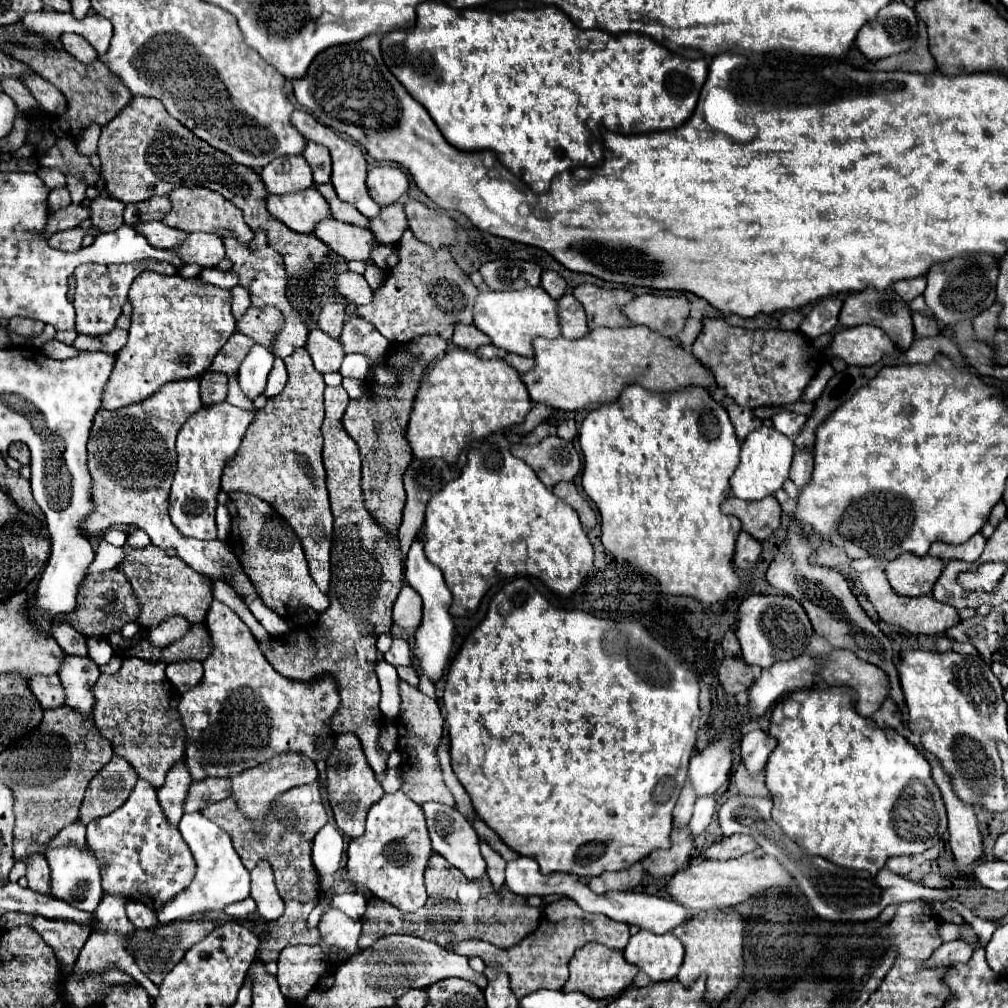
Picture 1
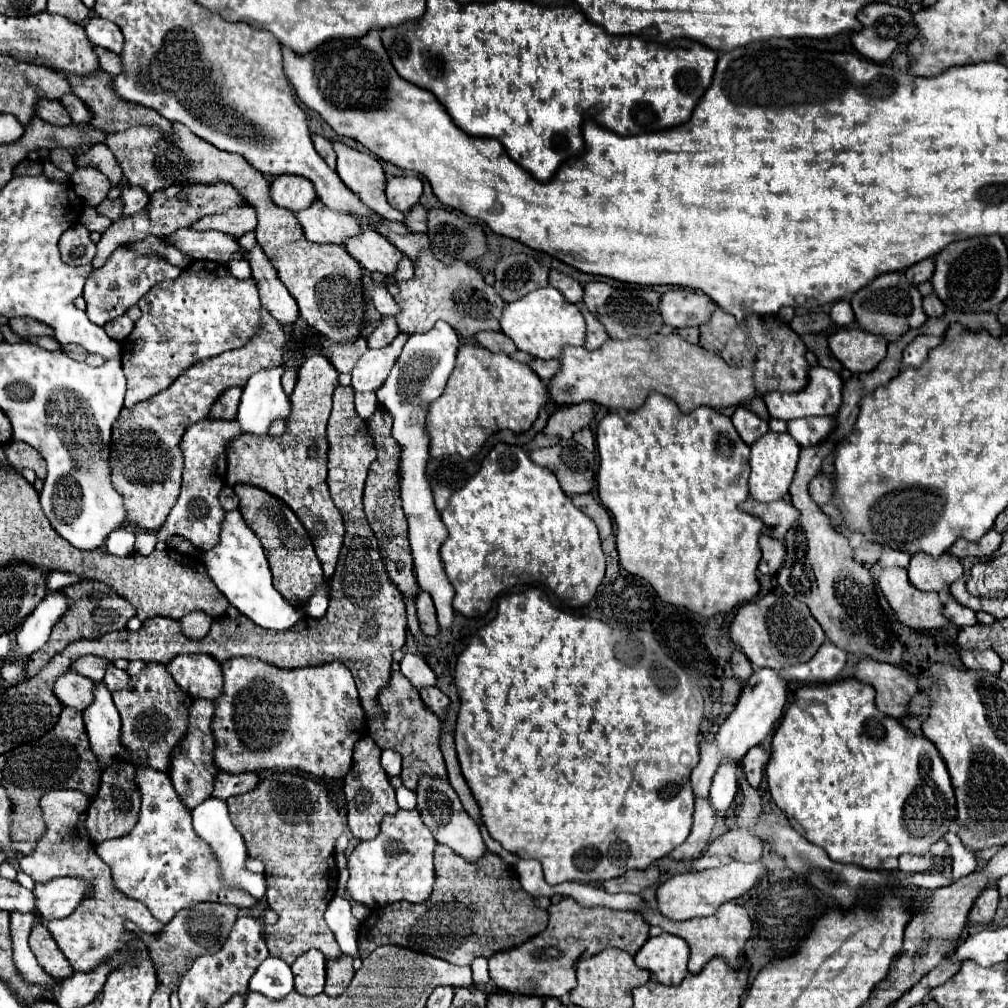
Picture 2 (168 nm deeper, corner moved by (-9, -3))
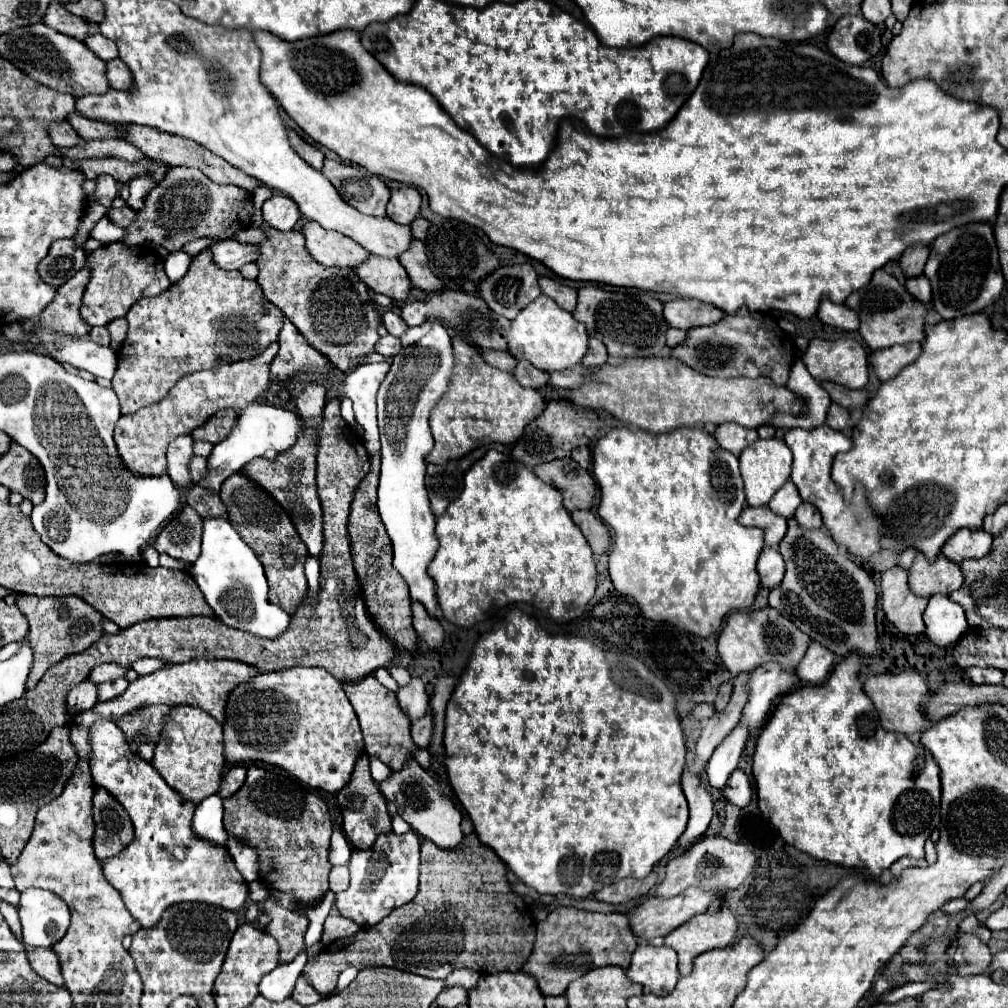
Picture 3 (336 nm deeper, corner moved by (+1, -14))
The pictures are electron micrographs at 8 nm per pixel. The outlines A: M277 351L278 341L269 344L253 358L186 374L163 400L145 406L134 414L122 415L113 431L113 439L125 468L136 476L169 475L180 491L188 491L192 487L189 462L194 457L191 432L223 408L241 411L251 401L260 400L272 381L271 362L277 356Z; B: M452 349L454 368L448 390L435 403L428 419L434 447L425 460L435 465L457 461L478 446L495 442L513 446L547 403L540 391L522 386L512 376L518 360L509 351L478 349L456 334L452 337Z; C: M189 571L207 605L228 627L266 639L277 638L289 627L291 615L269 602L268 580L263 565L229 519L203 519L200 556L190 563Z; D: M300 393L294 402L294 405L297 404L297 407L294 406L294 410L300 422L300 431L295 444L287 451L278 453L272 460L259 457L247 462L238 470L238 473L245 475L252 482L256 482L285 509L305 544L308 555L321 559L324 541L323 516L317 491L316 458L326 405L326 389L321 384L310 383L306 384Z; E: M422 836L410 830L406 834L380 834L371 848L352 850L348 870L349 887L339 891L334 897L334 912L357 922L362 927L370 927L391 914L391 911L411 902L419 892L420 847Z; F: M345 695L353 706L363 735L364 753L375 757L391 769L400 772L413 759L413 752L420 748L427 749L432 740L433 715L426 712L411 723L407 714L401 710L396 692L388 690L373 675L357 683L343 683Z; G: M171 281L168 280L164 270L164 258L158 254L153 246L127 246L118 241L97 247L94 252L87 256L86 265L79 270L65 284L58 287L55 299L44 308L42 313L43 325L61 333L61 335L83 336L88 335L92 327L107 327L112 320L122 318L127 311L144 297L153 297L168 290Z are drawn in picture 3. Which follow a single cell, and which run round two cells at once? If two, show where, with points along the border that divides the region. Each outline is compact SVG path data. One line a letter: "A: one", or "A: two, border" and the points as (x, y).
A: two, border (190, 435), (178, 435), (168, 444), (165, 451), (167, 474)
B: two, border (480, 349), (480, 355), (490, 365), (511, 373)
C: one
D: one
E: one
F: two, border (411, 723), (409, 732), (414, 743), (419, 748)
G: two, border (86, 265), (89, 267), (90, 273), (82, 294), (79, 315), (91, 327)

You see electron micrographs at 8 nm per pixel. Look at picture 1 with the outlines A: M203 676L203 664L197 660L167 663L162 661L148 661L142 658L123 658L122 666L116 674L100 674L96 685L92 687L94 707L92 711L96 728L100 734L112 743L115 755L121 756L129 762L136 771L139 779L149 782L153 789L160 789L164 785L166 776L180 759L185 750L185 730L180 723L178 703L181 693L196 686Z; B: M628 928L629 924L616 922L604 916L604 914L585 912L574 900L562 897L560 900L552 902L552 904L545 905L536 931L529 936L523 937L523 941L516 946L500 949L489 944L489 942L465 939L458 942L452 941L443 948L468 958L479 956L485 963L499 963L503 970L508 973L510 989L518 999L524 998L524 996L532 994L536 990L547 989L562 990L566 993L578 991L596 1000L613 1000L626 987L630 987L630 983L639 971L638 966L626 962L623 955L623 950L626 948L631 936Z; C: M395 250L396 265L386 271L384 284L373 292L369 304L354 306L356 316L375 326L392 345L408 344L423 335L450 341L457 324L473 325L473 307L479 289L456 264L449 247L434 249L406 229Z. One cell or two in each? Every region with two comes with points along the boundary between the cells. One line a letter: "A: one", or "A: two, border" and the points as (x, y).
A: two, border (167, 663), (164, 668), (165, 676), (180, 693)
B: two, border (622, 951), (599, 942), (581, 945), (569, 960), (568, 976), (562, 989)
C: one

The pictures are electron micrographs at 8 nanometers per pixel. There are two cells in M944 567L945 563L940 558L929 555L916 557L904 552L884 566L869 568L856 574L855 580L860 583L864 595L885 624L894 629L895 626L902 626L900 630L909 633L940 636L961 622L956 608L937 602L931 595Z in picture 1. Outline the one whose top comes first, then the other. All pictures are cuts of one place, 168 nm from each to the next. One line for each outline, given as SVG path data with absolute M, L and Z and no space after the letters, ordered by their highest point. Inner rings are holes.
M900 554L884 564L889 586L900 597L918 598L929 596L945 563L932 556L916 557L914 554Z
M884 566L869 568L865 572L856 574L855 580L862 586L864 595L878 613L879 619L894 629L895 626L902 626L900 630L909 633L940 636L961 622L956 608L937 602L933 595L918 598L900 597L889 586Z

